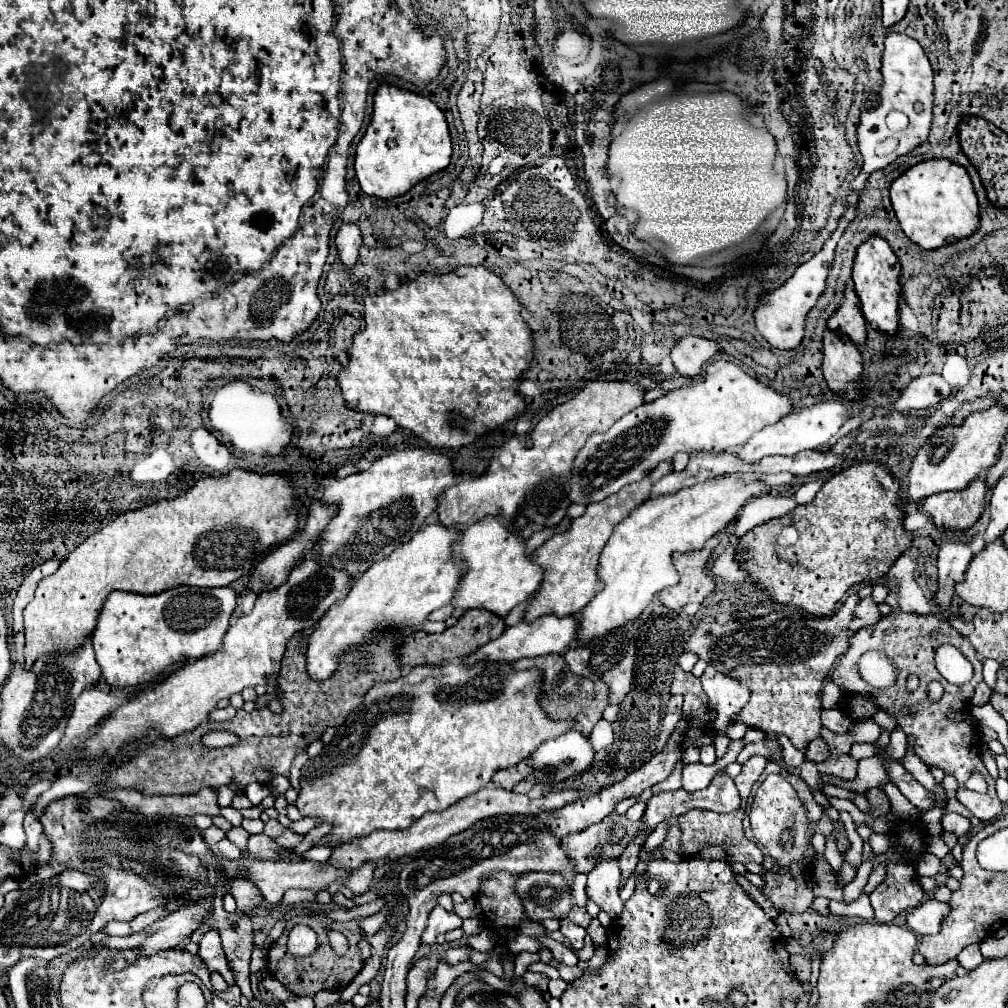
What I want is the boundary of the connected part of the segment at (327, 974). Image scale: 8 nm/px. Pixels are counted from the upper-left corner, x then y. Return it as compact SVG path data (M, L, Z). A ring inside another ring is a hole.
M295 917L293 923L291 919L287 921L285 925L285 931L283 935L271 945L269 949L269 955L267 955L267 971L285 987L289 989L293 995L309 995L309 997L315 997L315 993L319 991L343 991L353 979L355 975L363 969L363 959L359 955L359 941L363 939L363 929L359 925L359 921L347 921L347 923L319 923L317 919L313 917ZM299 921L305 921L307 925L311 925L315 931L317 931L317 941L319 941L319 947L313 955L309 957L289 957L289 951L287 951L287 933L289 929L299 923ZM329 931L339 931L347 937L349 941L349 949L345 955L335 955L335 951L331 949L331 943L329 943L329 937L327 933Z

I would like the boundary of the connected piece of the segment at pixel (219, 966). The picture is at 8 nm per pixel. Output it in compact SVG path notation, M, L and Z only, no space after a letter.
M215 929L207 931L201 941L199 941L199 957L203 959L205 967L209 973L213 971L219 971L227 981L231 981L235 985L235 977L231 975L229 971L229 965L227 965L227 959L225 959L225 951L221 947L221 939L219 939L219 933Z

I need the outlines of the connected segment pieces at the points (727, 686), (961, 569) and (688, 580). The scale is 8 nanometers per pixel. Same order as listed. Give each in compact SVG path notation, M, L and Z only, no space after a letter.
M715 667L705 669L701 683L707 697L717 705L715 731L725 733L725 729L733 723L733 717L743 709L743 703L749 701L749 689L739 681L717 673Z
M945 541L939 549L939 559L937 559L937 567L939 567L939 589L935 593L935 603L939 609L947 611L951 607L951 601L955 597L955 583L959 583L959 579L963 579L965 571L967 571L967 563L971 563L973 553L969 549L969 545L965 543L957 543L957 541Z
M709 549L675 555L673 565L681 579L675 587L667 587L661 593L661 603L665 607L675 611L685 607L687 603L701 603L715 589L713 577L705 573L705 563L709 555L711 555Z

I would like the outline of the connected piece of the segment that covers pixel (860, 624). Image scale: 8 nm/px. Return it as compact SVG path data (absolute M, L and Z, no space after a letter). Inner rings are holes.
M867 597L867 599L863 599L861 603L859 603L859 607L855 609L855 615L853 615L853 619L851 619L851 631L859 631L859 629L863 629L863 627L867 627L867 625L873 625L873 623L877 623L879 621L879 609L877 609L877 605L873 603L873 599L871 597Z

